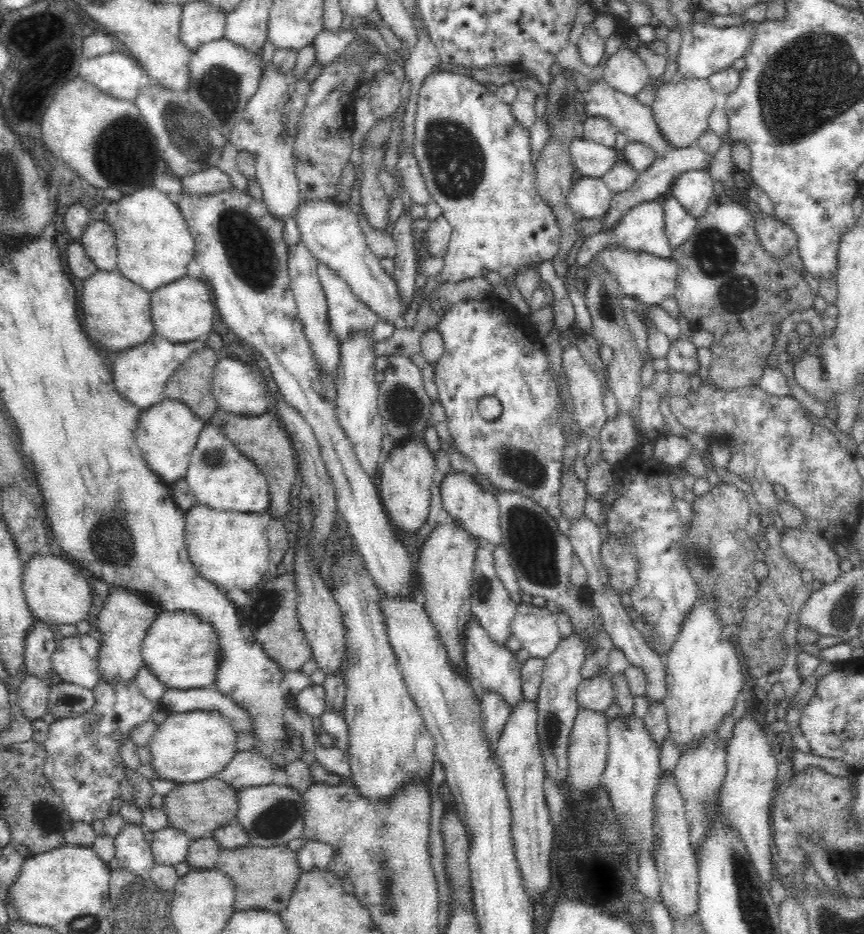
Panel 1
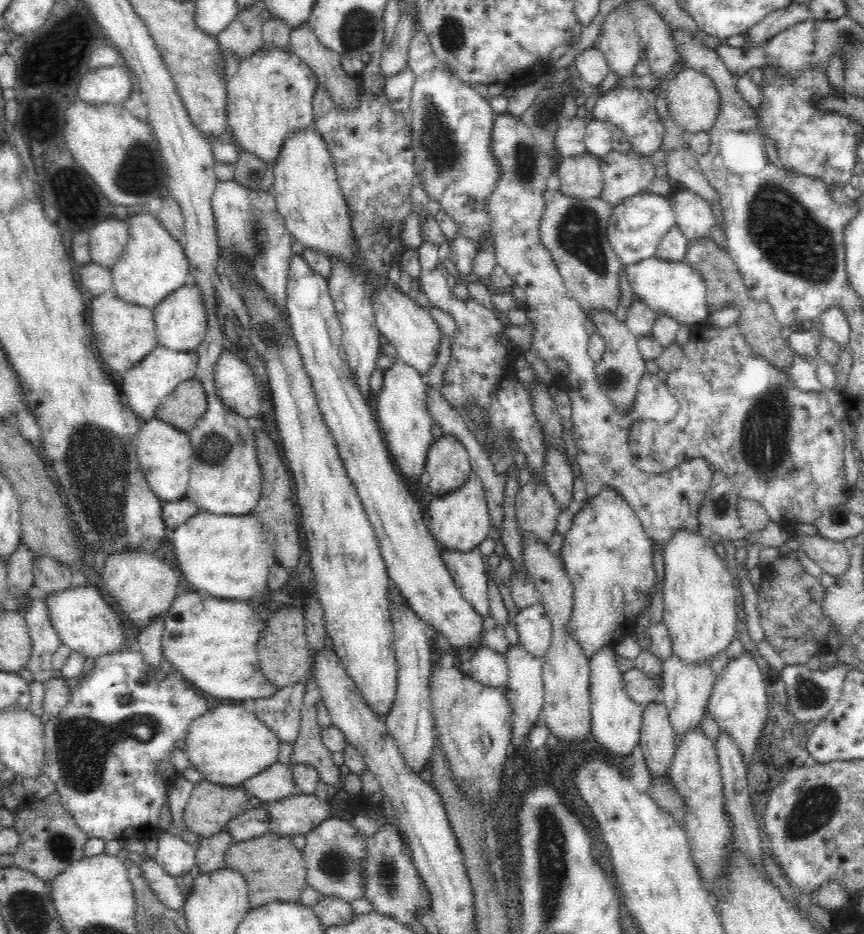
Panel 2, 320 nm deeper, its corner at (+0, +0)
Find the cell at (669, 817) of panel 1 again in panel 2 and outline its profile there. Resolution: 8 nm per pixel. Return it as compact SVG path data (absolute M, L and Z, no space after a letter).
M662 700L643 706L638 740L651 776L668 776L677 738Z

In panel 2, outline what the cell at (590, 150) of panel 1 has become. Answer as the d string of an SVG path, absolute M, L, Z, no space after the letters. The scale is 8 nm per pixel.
M578 116L570 118L568 124L560 126L554 136L554 150L558 158L576 156L586 151L585 124L586 119Z

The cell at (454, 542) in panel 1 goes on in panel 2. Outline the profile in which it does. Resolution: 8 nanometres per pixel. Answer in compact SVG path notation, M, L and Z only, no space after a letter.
M471 470L462 486L458 486L452 492L442 495L434 495L428 504L427 523L428 531L444 549L468 552L479 547L491 535L490 515L488 515L487 500L483 482L476 472Z

